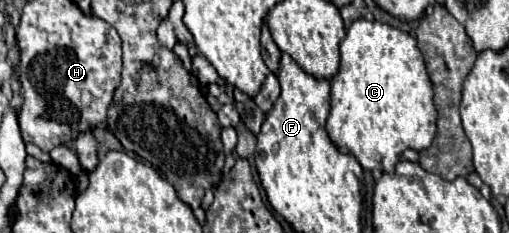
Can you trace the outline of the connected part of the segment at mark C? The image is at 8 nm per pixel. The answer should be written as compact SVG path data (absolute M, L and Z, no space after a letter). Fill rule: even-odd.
M356 19L344 41L340 43L340 69L338 73L330 79L330 115L328 115L328 121L326 121L326 131L330 135L330 139L334 141L334 145L340 149L340 151L348 151L348 153L354 153L356 159L360 161L360 165L368 171L374 171L374 169L380 169L382 173L394 173L394 165L398 163L402 151L406 149L414 149L414 151L422 151L422 149L428 149L432 145L432 139L436 135L436 107L434 107L434 89L432 89L432 83L430 83L430 77L426 73L426 65L424 65L424 59L422 59L422 53L420 49L416 47L416 39L402 31L402 29L396 29L396 27L390 27L388 23L380 23L380 21L366 21L366 19Z

